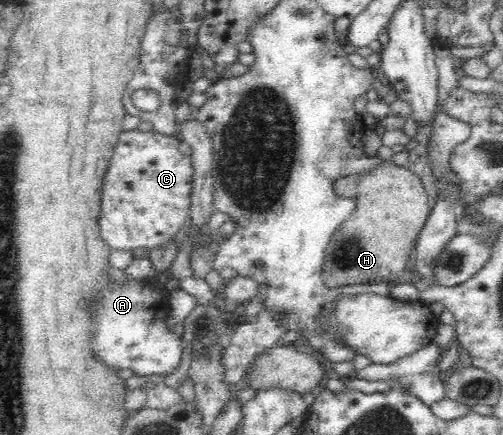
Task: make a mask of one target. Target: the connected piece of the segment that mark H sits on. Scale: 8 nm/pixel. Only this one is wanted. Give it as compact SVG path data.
M393 160L380 161L368 171L359 171L334 182L335 193L340 197L355 197L357 206L349 218L337 227L324 254L322 280L327 289L340 290L341 287L355 284L394 284L402 280L411 270L414 244L423 230L431 206L427 203L427 192L423 180L419 179L406 166L397 166Z

